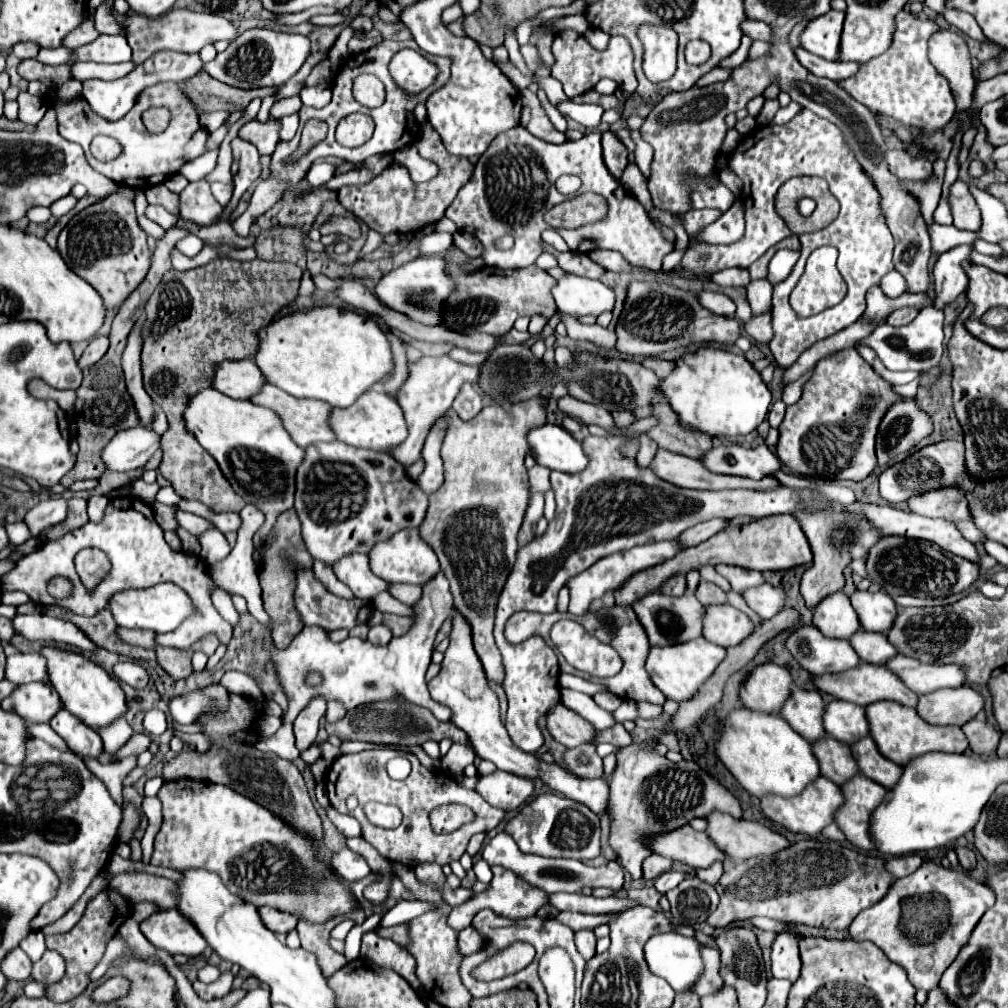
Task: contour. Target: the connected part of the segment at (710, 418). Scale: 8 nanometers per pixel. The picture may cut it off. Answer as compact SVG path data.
M704 346L696 352L682 354L676 358L676 366L672 372L664 378L660 378L660 392L668 398L668 406L680 416L682 428L696 428L700 432L706 432L708 436L738 436L738 434L750 434L760 426L760 422L768 414L770 406L770 390L762 384L760 374L752 368L752 364L742 356L734 352L726 352L722 348Z

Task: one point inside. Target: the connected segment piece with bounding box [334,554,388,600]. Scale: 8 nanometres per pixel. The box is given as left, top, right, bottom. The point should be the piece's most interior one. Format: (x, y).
(353, 570)

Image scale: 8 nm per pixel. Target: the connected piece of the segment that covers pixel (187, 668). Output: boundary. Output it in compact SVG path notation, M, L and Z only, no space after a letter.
M156 644L156 654L158 654L158 664L174 678L188 678L192 674L192 652L188 650L178 650L178 648L162 648Z

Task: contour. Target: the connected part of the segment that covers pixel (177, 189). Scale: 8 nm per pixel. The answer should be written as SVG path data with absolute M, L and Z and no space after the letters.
M175 174L166 180L166 188L174 194L180 194L182 188L185 188L189 184L188 180L181 174Z

